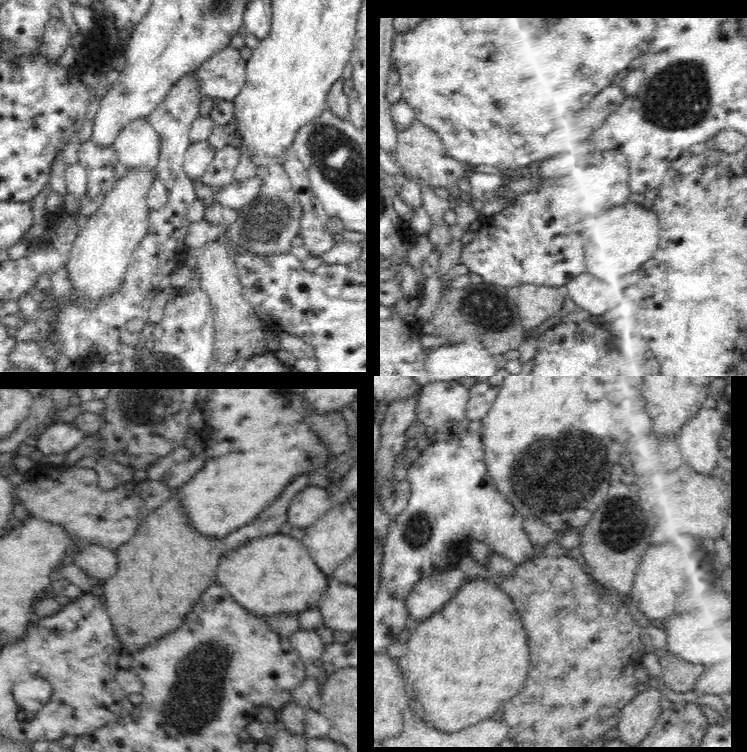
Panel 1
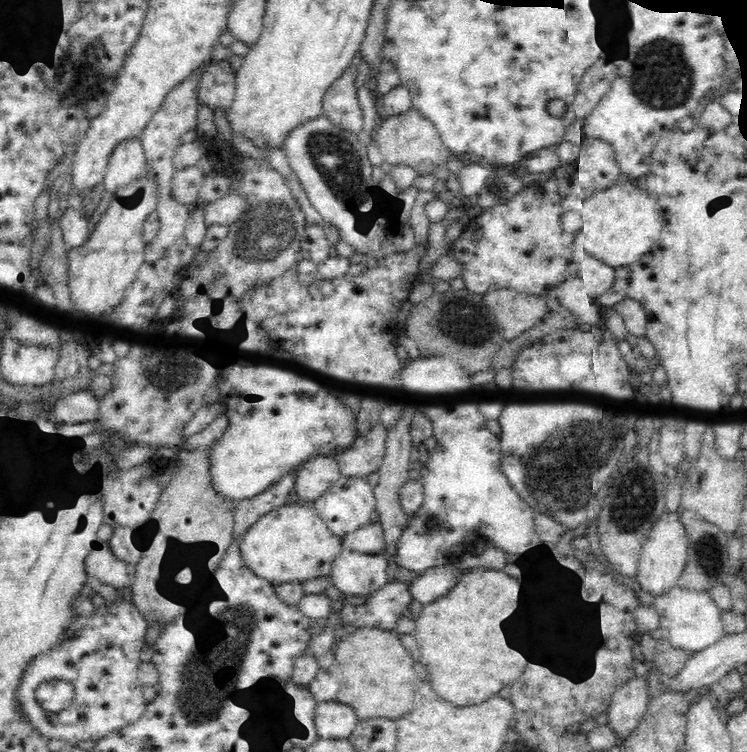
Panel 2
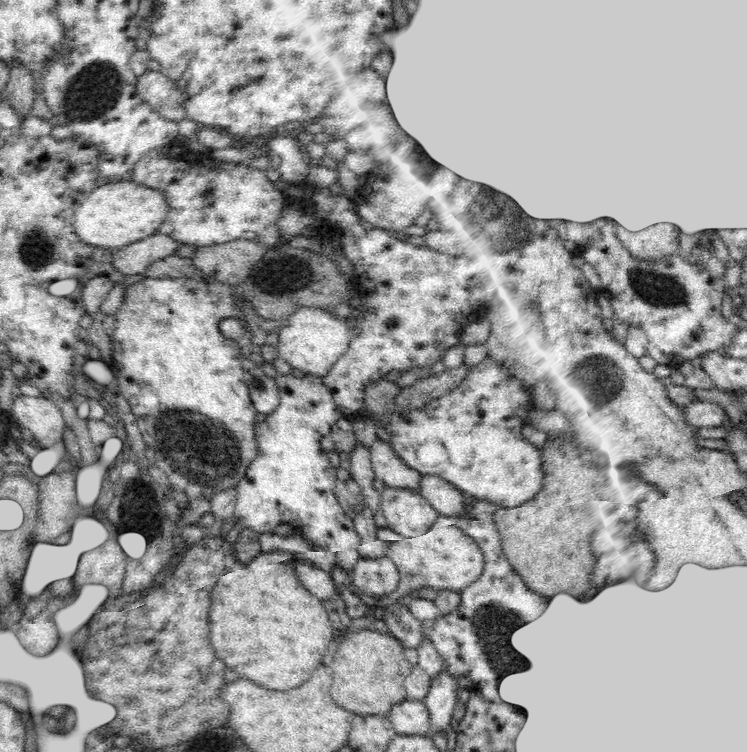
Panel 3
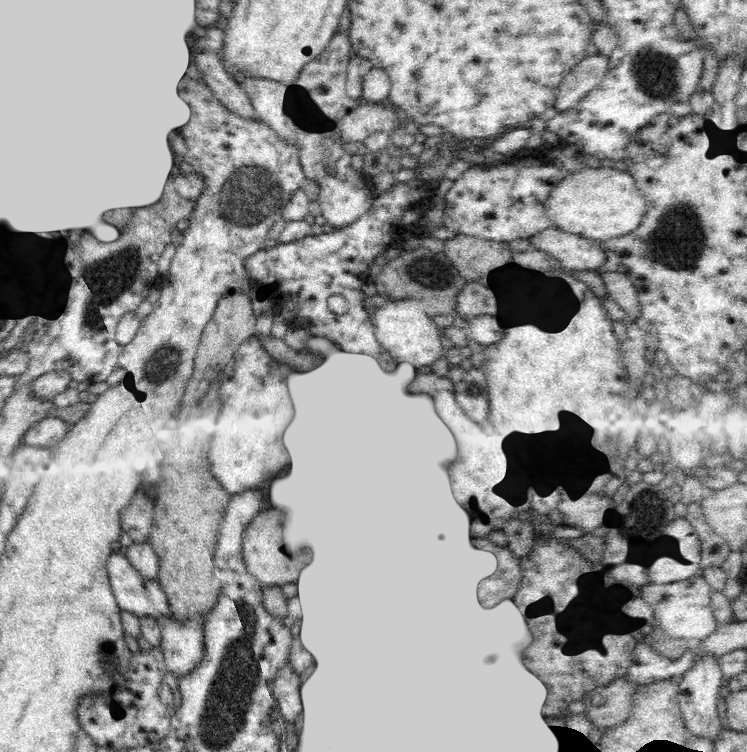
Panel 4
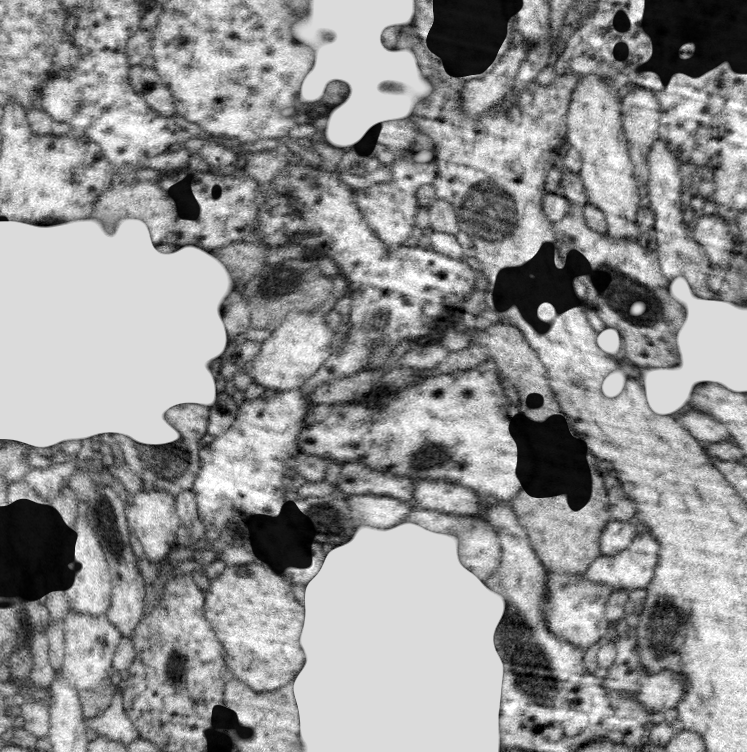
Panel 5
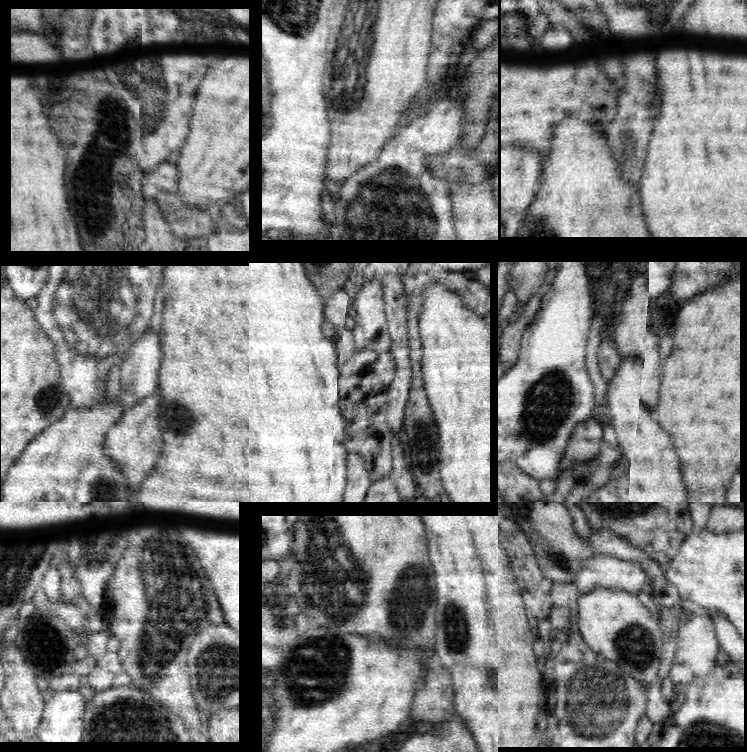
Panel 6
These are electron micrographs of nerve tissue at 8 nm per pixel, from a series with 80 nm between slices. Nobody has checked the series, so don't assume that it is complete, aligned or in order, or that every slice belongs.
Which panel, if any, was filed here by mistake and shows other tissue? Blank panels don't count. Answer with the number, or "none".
6

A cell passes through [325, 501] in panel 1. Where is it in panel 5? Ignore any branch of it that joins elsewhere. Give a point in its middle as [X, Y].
[439, 495]

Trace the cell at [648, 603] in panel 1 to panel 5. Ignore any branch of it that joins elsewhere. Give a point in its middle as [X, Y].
[85, 575]

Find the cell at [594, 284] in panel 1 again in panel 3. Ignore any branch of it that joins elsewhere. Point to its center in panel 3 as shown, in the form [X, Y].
[131, 259]

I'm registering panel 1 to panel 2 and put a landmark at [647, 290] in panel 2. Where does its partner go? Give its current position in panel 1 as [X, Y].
[642, 296]

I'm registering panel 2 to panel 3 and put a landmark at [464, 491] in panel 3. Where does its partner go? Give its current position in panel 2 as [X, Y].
[291, 477]

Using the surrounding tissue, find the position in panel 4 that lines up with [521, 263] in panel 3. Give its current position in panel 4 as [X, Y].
[234, 237]

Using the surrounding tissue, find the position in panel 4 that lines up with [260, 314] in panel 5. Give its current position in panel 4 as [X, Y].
[441, 302]

